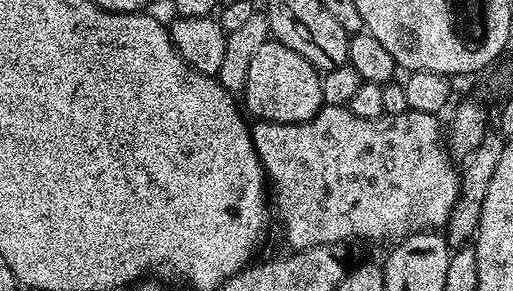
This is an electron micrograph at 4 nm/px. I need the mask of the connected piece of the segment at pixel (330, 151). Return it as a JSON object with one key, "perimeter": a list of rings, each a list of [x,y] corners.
{"perimeter":[[[325,105],[324,108],[319,109],[309,121],[303,121],[302,123],[274,123],[273,121],[262,121],[257,120],[255,124],[251,126],[252,130],[252,142],[256,148],[256,154],[258,159],[262,163],[264,168],[267,180],[270,182],[270,193],[274,198],[274,217],[280,220],[280,225],[284,228],[284,241],[289,246],[289,250],[295,251],[298,249],[309,249],[315,245],[330,245],[333,247],[339,246],[339,241],[392,241],[388,243],[396,243],[401,239],[408,236],[409,233],[419,233],[421,231],[436,231],[441,227],[447,226],[448,216],[450,211],[454,207],[454,203],[460,197],[460,183],[461,183],[461,174],[458,172],[458,169],[455,169],[448,160],[450,160],[450,154],[446,148],[446,137],[442,132],[442,125],[440,129],[440,120],[441,118],[434,113],[423,113],[422,111],[414,111],[409,109],[407,113],[402,115],[394,115],[379,117],[378,119],[358,119],[358,115],[354,115],[354,111],[350,111],[346,105]]]}

